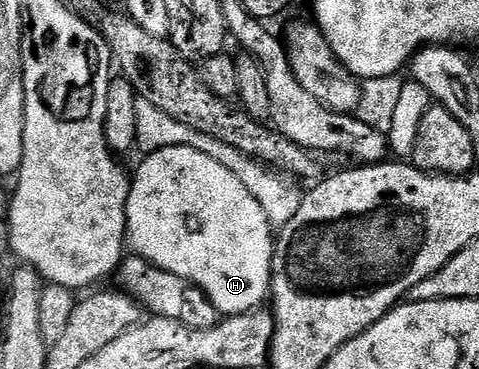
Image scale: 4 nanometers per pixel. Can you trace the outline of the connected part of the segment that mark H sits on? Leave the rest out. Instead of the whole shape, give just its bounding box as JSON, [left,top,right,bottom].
[126,146,276,315]

